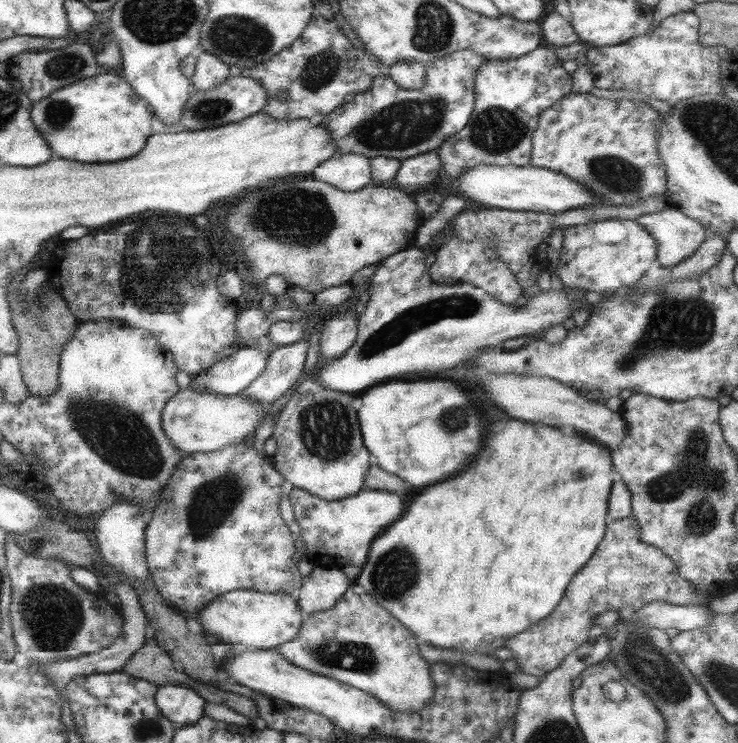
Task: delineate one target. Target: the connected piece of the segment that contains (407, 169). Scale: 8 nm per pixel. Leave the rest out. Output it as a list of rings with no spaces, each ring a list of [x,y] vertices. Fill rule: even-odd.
[[[437,150],[405,159],[396,174],[396,186],[404,191],[419,191],[434,181],[440,173],[442,162]]]

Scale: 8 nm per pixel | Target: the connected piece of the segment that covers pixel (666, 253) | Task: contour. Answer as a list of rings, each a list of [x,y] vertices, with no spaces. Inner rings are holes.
[[[678,208],[640,216],[636,220],[656,239],[656,258],[663,268],[672,268],[692,256],[706,238],[706,228]]]

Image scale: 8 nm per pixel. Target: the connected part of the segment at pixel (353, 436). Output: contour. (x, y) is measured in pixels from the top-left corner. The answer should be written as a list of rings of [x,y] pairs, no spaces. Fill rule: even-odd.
[[[310,344],[303,376],[274,422],[271,437],[276,440],[277,449],[272,457],[274,467],[293,488],[302,488],[322,500],[335,501],[364,490],[370,454],[360,446],[362,440],[352,398],[342,392],[332,392],[316,382],[320,362],[320,347]]]

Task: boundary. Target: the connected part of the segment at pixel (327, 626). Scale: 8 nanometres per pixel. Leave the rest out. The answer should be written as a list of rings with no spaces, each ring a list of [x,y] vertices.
[[[357,584],[330,609],[310,614],[294,640],[276,650],[292,665],[358,688],[396,712],[418,712],[434,697],[431,664],[419,654],[417,639]]]

